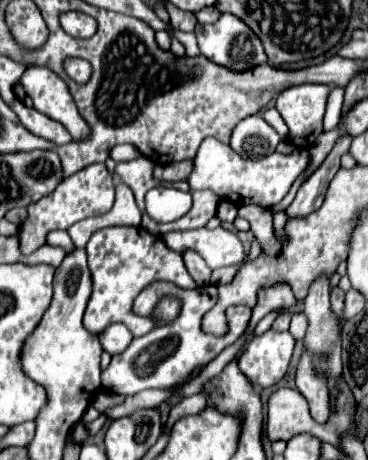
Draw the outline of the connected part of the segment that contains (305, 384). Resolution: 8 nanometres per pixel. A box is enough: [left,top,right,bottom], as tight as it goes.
[296,350,330,424]

